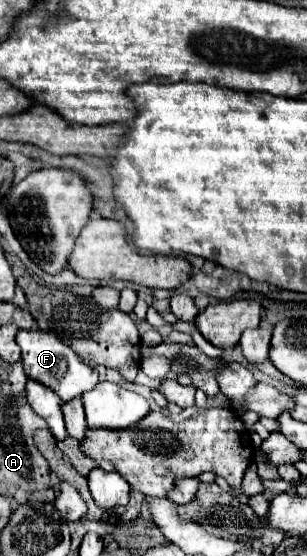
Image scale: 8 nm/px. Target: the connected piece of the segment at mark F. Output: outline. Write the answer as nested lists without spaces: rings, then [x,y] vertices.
[[[20,329],[16,335],[16,343],[22,347],[22,363],[24,371],[30,379],[36,379],[50,387],[62,401],[70,401],[82,395],[88,389],[94,389],[98,383],[98,373],[90,365],[86,365],[70,347],[60,343],[60,337],[52,331],[40,329]]]

